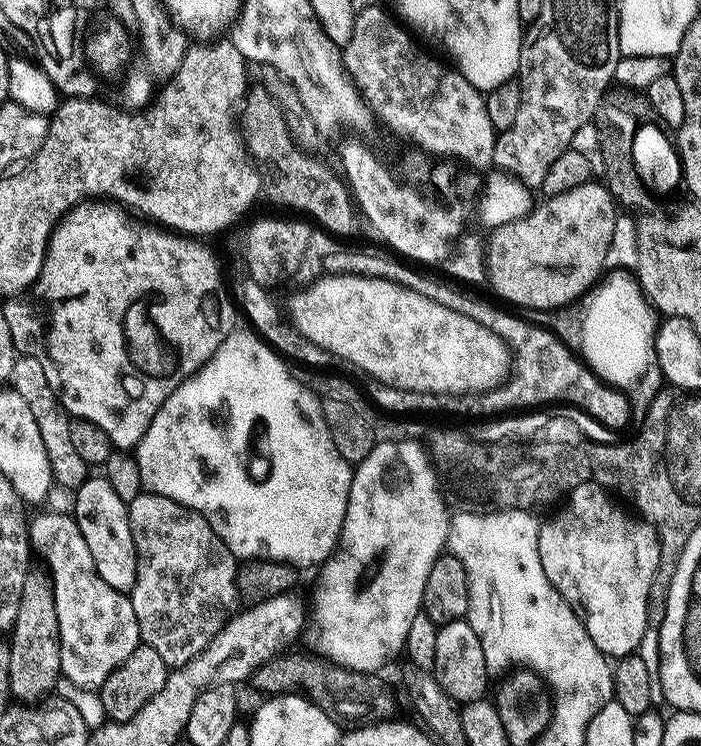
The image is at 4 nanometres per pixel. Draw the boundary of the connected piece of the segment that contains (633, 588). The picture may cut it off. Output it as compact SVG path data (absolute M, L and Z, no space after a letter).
M595 482L580 485L574 489L567 497L568 505L553 520L547 521L545 519L541 523L538 534L538 558L542 562L542 570L546 574L546 578L554 588L560 591L562 599L567 600L576 609L580 619L584 622L584 628L594 642L594 646L598 646L598 650L609 658L619 658L633 655L642 642L642 634L647 626L647 595L654 591L656 568L659 566L661 555L661 537L658 535L657 529L648 524L647 521L637 518L635 515L632 515L633 517L627 516L608 495L609 493Z

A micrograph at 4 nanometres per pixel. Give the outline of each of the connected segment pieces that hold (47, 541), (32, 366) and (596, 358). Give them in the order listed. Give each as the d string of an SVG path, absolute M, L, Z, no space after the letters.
M60 512L42 513L32 524L30 540L35 551L37 548L44 555L45 562L48 563L47 571L52 581L52 593L56 599L58 626L60 627L62 676L80 687L99 689L100 686L96 680L104 684L109 674L141 643L137 615L134 614L131 597L102 582L94 566L94 558L90 558L90 550L86 547L86 538L82 538L76 521L71 515L63 516Z
M17 355L10 384L20 395L22 402L26 402L30 414L34 414L34 422L38 422L38 434L42 434L42 446L46 446L46 458L52 467L53 481L59 487L61 484L64 488L75 490L84 485L90 466L82 458L78 458L78 453L74 451L74 442L70 442L73 421L61 404L57 391L48 381L46 364L41 360L36 356Z
M616 270L609 276L612 277L608 281L597 283L583 301L584 317L580 320L582 360L606 385L624 393L633 413L643 414L662 391L656 353L658 313L631 271Z

